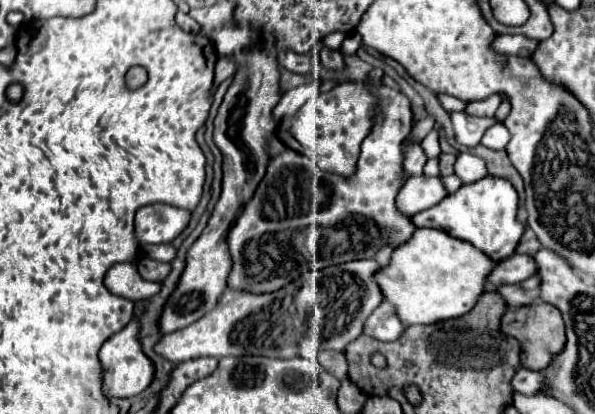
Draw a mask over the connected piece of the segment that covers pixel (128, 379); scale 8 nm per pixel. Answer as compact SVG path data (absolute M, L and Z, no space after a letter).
M130 321L122 331L112 335L100 349L100 365L102 365L102 393L106 397L136 397L150 385L154 377L152 361L140 351L138 343L138 325Z

